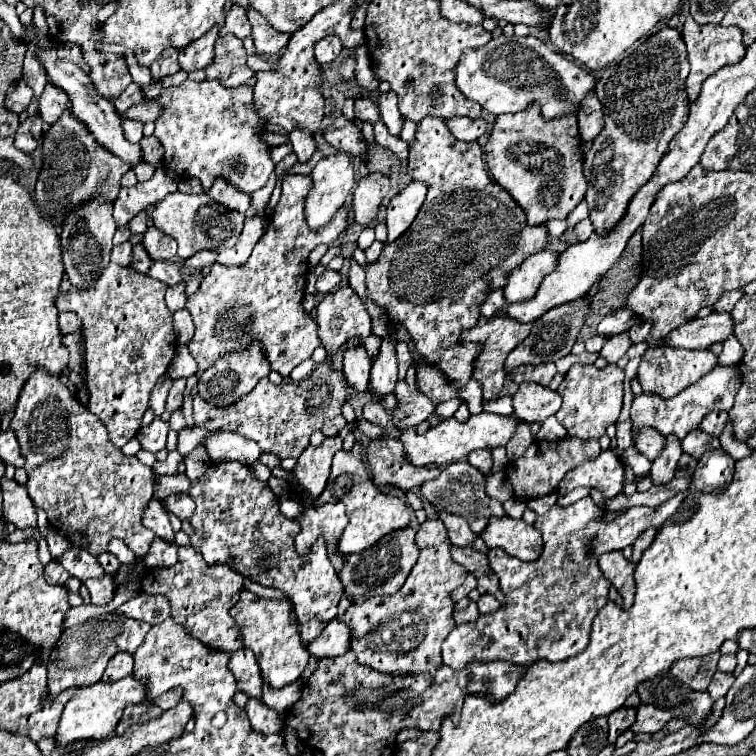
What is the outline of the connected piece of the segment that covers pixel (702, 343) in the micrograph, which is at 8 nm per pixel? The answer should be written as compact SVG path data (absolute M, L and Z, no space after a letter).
M711 313L703 319L691 319L671 331L659 345L681 349L709 349L717 341L733 335L729 313Z

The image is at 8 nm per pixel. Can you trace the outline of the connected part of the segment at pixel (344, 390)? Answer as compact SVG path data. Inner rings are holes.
M319 365L313 371L311 379L303 379L299 383L285 381L281 385L273 385L269 379L261 379L251 393L247 393L243 399L229 407L213 407L199 395L195 395L193 421L195 427L225 429L253 439L259 443L261 451L275 453L281 459L299 457L309 445L309 437L315 431L321 431L323 435L337 435L345 427L341 407L347 403L349 393L351 389L347 387L345 375L341 371Z

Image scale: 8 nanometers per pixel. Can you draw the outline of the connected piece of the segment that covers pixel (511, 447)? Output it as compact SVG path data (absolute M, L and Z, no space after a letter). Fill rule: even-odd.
M517 423L517 429L513 433L513 437L509 439L507 443L507 457L509 459L515 459L519 455L523 455L523 451L527 451L527 447L533 443L533 437L531 437L531 431L529 431L529 425L527 423Z

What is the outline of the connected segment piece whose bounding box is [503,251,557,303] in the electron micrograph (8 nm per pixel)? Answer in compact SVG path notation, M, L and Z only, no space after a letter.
M541 251L527 257L517 269L507 275L507 285L503 287L505 299L511 303L519 299L531 299L539 283L551 273L551 267L555 267L555 257L557 253L551 251Z

